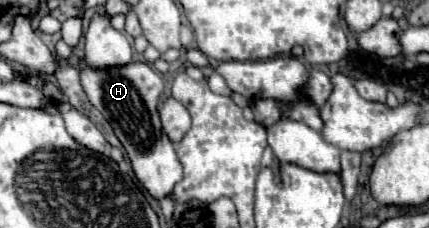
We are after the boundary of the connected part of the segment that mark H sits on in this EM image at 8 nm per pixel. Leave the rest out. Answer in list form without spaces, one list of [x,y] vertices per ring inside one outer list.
[[[85,62],[81,68],[81,84],[89,98],[89,102],[105,116],[105,120],[113,126],[117,138],[125,146],[133,172],[139,182],[149,190],[155,198],[165,198],[173,192],[173,186],[183,178],[181,164],[175,156],[173,142],[161,128],[157,102],[163,92],[163,78],[145,62],[131,62],[125,66],[111,68],[89,68]]]

